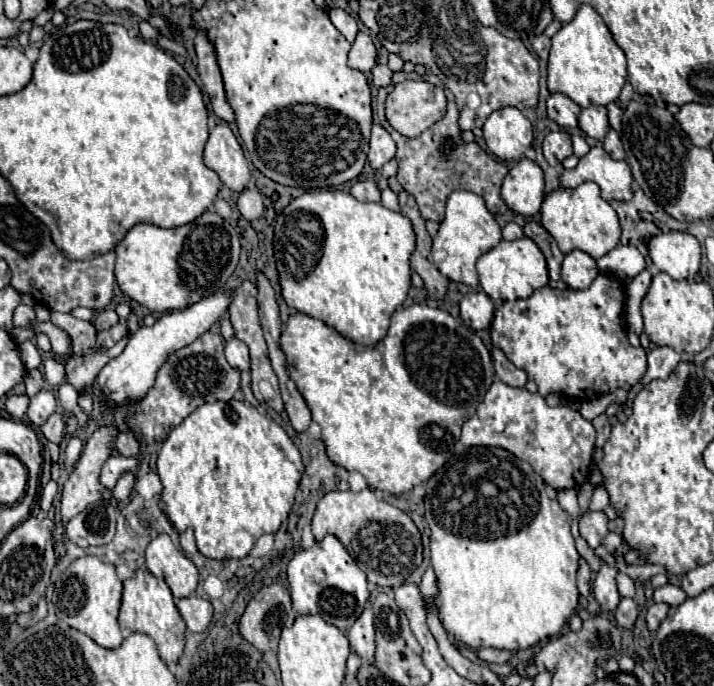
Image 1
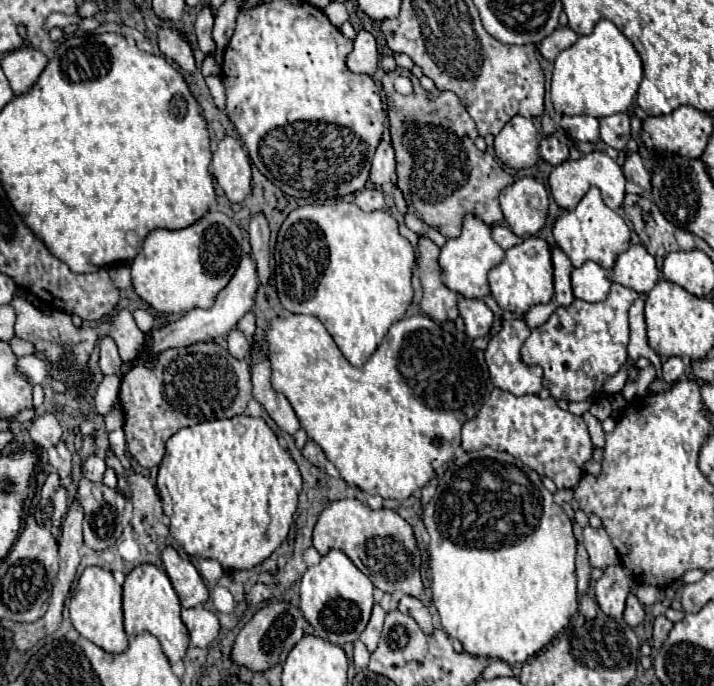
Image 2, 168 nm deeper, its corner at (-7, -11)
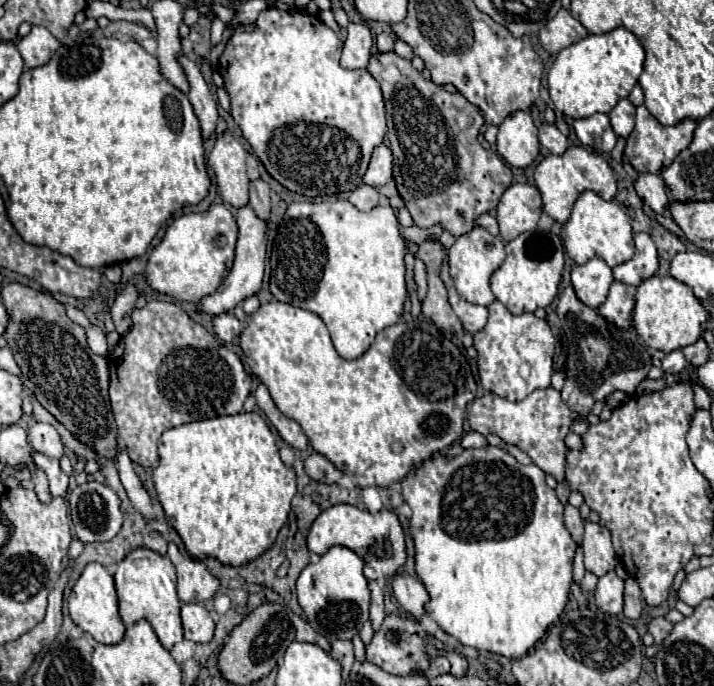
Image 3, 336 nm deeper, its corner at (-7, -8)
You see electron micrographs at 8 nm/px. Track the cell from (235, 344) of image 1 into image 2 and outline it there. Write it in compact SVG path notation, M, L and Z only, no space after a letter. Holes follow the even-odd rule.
M232 329L228 333L228 351L236 359L246 359L248 353L250 353L250 343L248 343L248 339L238 329Z

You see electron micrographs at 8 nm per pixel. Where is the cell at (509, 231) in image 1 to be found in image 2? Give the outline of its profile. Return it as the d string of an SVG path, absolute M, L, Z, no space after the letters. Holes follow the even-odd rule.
M498 225L498 227L492 227L492 237L494 241L502 247L502 249L510 249L510 247L516 247L520 245L524 239L518 237L516 233L512 233L506 225Z

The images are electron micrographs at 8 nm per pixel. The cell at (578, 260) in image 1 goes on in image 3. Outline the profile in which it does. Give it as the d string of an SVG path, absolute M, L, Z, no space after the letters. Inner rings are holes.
M594 258L582 266L574 266L570 276L580 302L584 302L590 308L598 308L606 302L608 288L614 282L614 278L612 268L604 260Z

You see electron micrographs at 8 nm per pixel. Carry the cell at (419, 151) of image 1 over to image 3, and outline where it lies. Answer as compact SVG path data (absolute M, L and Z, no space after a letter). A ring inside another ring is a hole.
M394 52L372 56L368 72L382 86L388 140L394 156L394 180L414 224L420 228L442 224L456 238L470 232L482 212L498 206L502 192L512 182L506 162L496 152L482 148L476 140L484 118L462 94L450 94L432 80L424 80L410 60ZM390 66L398 70L396 82L382 80L382 68L388 70Z

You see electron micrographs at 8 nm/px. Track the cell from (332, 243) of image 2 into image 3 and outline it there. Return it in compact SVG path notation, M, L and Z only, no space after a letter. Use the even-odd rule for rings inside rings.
M348 200L320 204L292 202L274 236L270 254L270 292L280 302L318 314L332 336L336 352L346 360L354 360L370 348L376 332L396 324L402 316L402 306L408 296L404 282L404 250L406 242L400 236L398 220L390 206L358 212Z

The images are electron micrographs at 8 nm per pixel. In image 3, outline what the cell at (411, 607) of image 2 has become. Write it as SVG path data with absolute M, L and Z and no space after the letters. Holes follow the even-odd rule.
M398 572L392 578L392 592L396 596L396 602L414 618L422 618L422 614L426 614L424 604L428 600L428 592L420 580L404 572Z

